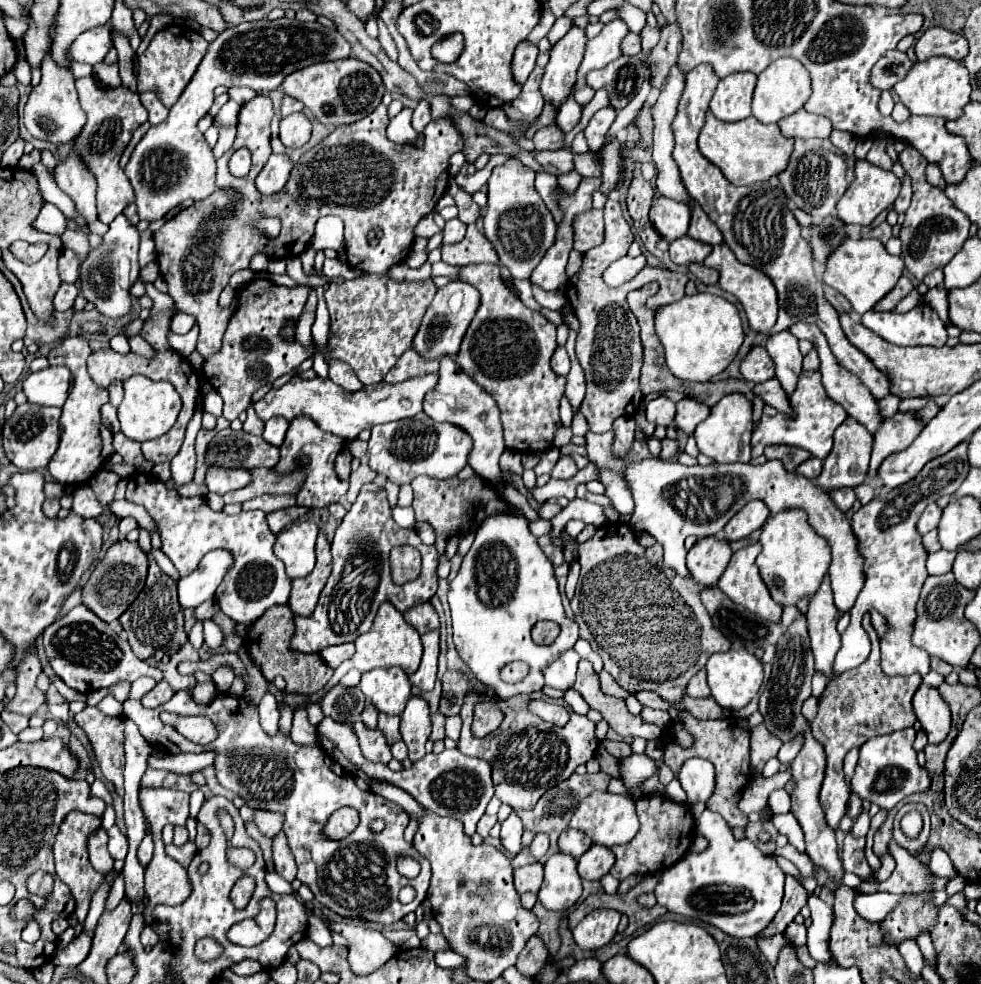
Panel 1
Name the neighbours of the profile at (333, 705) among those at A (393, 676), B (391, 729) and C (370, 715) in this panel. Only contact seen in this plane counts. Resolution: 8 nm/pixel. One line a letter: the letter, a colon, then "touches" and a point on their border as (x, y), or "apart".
A: touches (362, 693)
B: apart
C: touches (362, 711)

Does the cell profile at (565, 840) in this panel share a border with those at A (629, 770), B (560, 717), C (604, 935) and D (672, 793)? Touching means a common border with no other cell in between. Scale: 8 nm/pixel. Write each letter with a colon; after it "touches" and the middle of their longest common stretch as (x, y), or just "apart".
A: apart
B: apart
C: apart
D: apart

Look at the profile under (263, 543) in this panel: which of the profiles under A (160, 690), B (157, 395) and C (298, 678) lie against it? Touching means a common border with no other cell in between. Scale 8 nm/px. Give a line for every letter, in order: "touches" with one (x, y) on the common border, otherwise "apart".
A: apart
B: apart
C: touches (266, 610)

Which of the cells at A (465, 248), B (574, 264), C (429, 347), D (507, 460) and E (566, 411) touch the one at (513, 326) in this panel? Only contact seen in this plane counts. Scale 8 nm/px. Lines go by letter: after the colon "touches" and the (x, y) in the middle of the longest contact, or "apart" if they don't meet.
A: touches (480, 263)
B: apart
C: touches (475, 310)
D: touches (514, 449)
E: touches (558, 410)

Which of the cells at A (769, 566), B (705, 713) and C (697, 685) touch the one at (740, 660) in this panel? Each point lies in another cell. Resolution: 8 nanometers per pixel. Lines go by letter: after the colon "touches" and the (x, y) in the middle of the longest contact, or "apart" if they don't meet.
A: apart
B: touches (720, 704)
C: touches (706, 682)

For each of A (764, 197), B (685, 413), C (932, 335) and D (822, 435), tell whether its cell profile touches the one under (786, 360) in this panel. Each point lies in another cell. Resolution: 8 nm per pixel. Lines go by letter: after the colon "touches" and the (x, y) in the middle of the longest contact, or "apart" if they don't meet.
A: touches (779, 331)
B: apart
C: apart
D: touches (796, 382)

